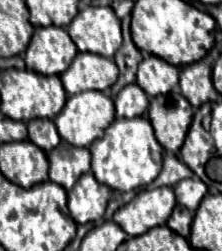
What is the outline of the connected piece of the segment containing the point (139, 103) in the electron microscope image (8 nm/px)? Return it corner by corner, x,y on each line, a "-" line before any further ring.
125,85
119,95
115,97
115,109
117,109
117,117
139,117
145,115
149,107
149,95
137,85

